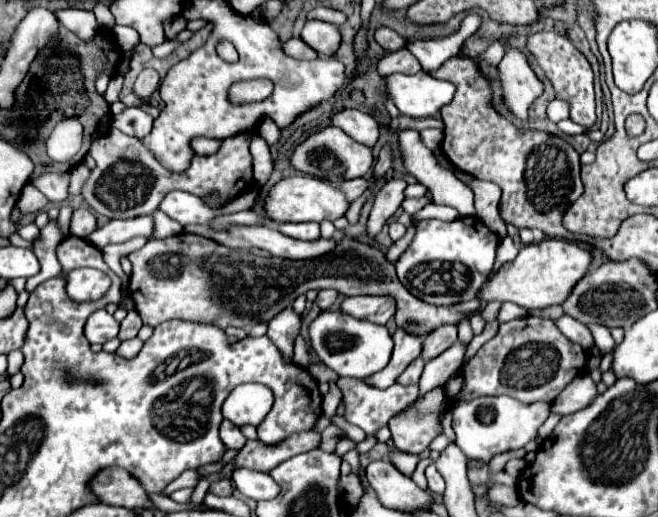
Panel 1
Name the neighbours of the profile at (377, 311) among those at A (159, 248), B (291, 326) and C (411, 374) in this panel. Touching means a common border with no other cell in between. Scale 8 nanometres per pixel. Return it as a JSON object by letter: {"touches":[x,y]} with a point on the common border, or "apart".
{"A":{"touches":[378,295]},"B":"apart","C":"apart"}

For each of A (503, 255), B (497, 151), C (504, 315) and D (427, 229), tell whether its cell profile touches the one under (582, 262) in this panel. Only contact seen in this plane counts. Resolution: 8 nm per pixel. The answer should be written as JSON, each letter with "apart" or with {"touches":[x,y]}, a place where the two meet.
{"A":{"touches":[506,262]},"B":{"touches":[562,238]},"C":{"touches":[516,304]},"D":{"touches":[483,285]}}

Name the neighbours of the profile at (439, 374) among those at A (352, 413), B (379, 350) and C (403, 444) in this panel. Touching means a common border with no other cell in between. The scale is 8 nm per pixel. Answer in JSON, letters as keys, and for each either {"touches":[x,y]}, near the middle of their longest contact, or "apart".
{"A":{"touches":[418,392]},"B":"apart","C":{"touches":[428,392]}}

